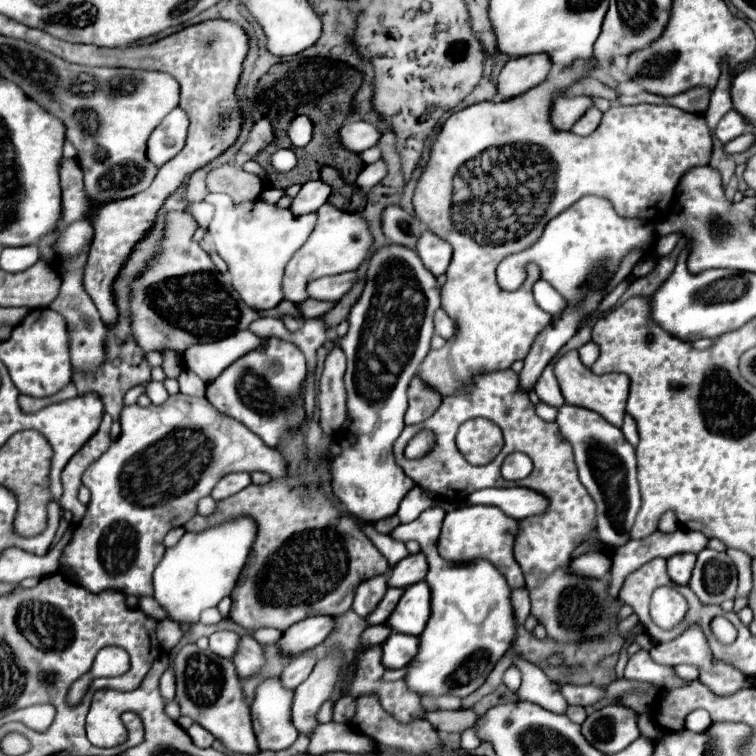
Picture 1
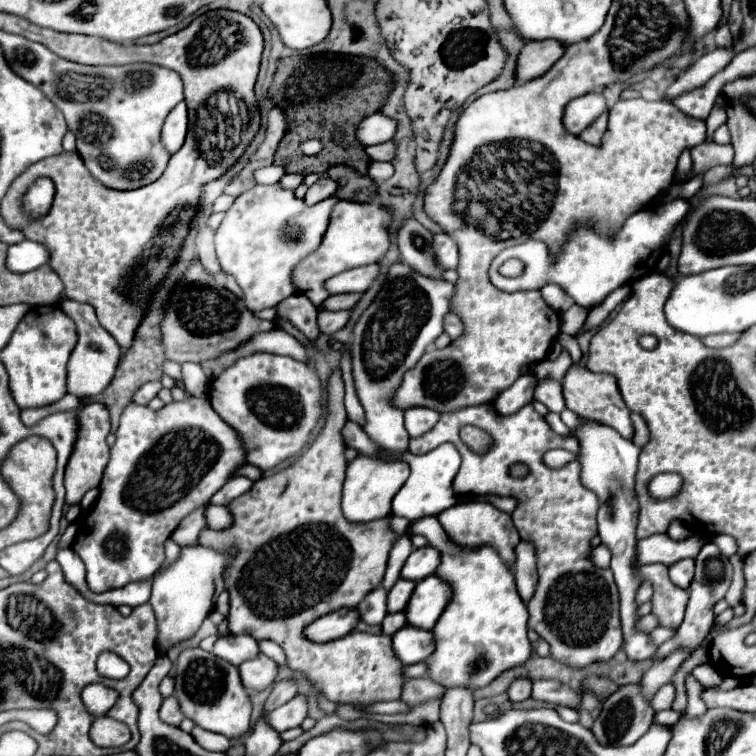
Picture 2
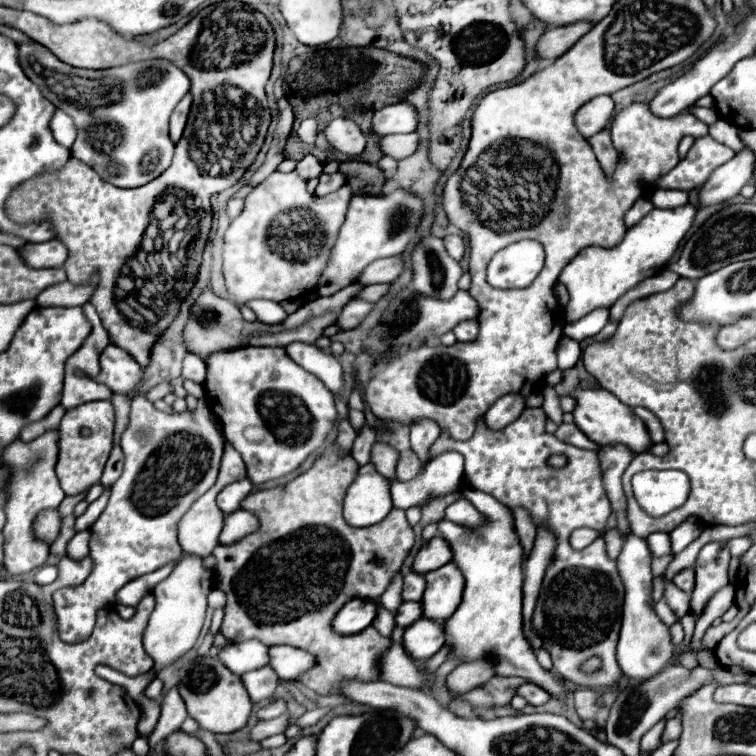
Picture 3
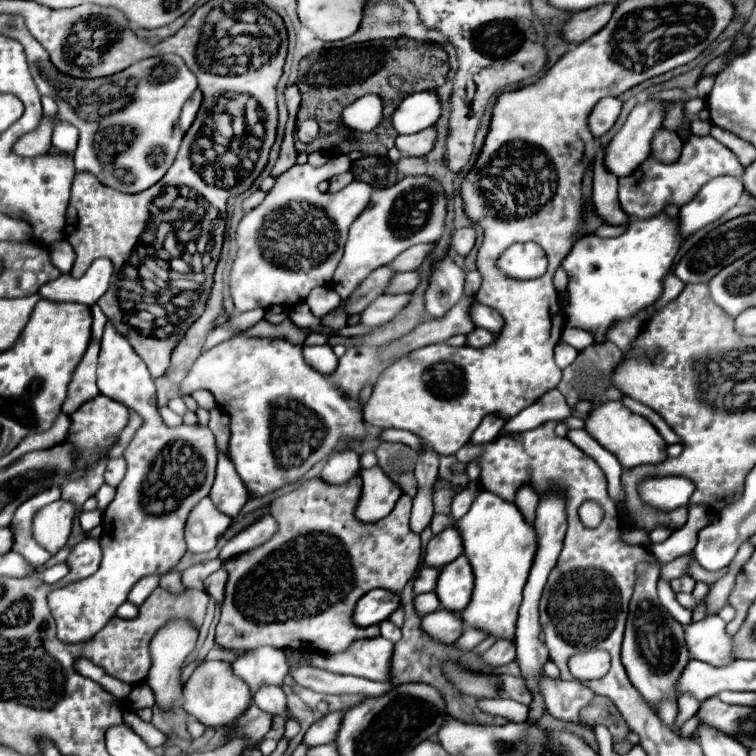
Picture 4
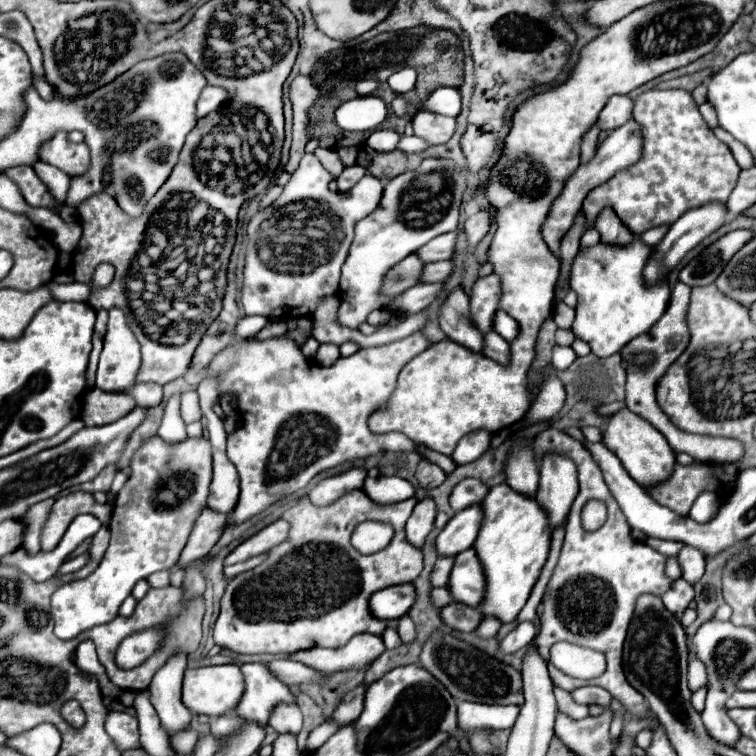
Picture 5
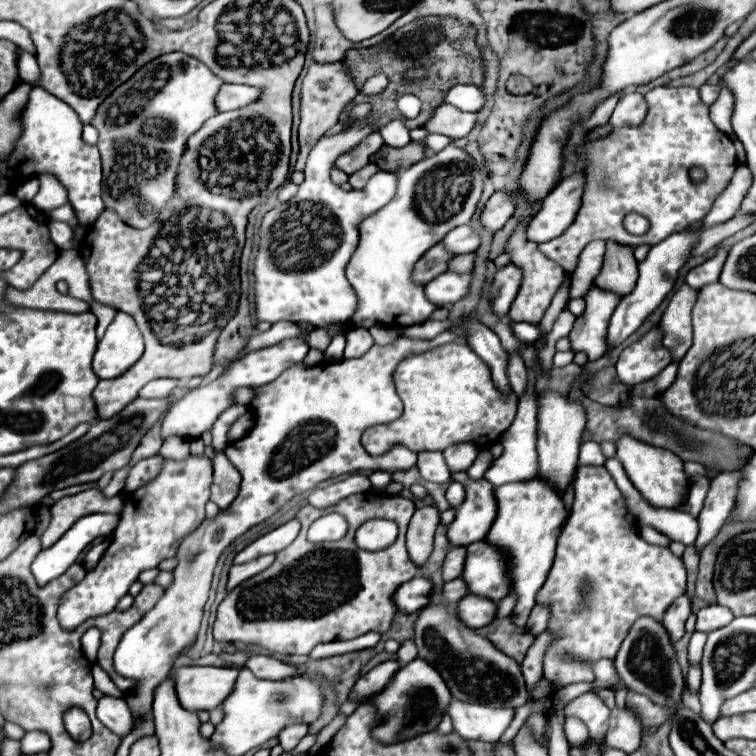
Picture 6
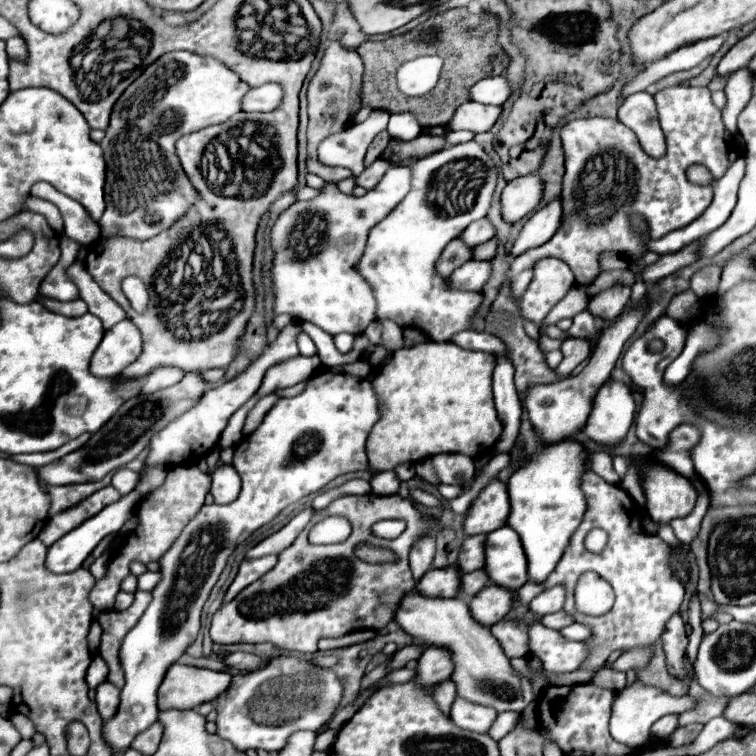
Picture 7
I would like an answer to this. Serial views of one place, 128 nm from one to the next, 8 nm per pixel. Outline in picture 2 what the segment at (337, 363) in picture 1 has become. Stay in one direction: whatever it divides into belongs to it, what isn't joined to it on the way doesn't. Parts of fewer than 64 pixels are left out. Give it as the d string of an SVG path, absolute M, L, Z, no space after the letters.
M334 370L328 380L328 420L312 446L286 470L260 478L254 486L240 498L228 504L234 514L234 526L222 532L206 528L200 536L200 544L206 548L226 552L228 548L236 548L236 556L228 560L224 570L224 584L230 594L230 612L226 616L230 634L250 634L256 640L272 640L280 644L288 656L290 670L302 672L308 680L332 702L336 704L372 704L378 700L398 700L402 692L402 664L396 660L392 650L390 636L376 636L368 632L356 632L354 638L340 638L332 642L310 642L304 636L304 628L308 622L338 610L338 608L354 608L360 600L382 584L388 554L400 534L392 532L388 520L372 520L366 524L352 524L340 512L340 496L342 484L346 478L346 458L344 458L344 438L342 428L346 424L344 410L344 382L342 372Z

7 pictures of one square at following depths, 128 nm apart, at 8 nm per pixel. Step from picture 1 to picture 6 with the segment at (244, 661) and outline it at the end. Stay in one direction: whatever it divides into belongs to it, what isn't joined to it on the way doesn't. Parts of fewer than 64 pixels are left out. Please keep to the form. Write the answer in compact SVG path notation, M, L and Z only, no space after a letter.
M306 724L288 726L288 728L284 728L284 730L280 732L278 744L282 746L284 752L292 752L292 750L298 746L298 742L300 742L306 734L308 734L308 726L306 726Z

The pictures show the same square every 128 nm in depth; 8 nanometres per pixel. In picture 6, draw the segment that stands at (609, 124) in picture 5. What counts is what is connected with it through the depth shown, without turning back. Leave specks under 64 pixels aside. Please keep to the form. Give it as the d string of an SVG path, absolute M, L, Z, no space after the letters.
M632 92L632 94L626 94L618 102L618 106L616 106L616 110L614 110L612 118L610 118L610 124L614 128L640 126L644 122L646 114L648 114L648 104L646 104L644 96L638 94L638 92Z

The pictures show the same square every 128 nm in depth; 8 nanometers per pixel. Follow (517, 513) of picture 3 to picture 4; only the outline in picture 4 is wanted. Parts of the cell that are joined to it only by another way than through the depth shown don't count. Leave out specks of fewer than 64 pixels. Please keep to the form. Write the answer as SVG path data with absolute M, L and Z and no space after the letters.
M524 484L524 486L520 486L518 492L516 492L516 500L514 500L514 502L516 502L516 506L520 508L520 512L524 514L524 518L526 518L528 522L534 522L534 518L536 518L538 500L540 500L540 496L538 496L538 492L534 490L532 484Z

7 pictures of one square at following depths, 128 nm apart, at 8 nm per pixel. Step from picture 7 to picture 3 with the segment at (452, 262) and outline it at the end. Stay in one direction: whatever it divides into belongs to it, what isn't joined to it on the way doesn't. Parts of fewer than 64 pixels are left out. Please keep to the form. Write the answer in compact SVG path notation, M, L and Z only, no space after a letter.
M356 282L356 284L350 284L348 288L336 292L334 296L310 300L310 302L302 304L302 308L298 312L290 314L284 322L274 324L274 326L266 326L260 320L246 322L240 314L240 308L232 300L222 300L212 290L204 290L194 306L194 318L188 322L188 326L184 330L184 342L190 352L194 352L202 358L206 358L218 350L242 348L242 346L288 346L292 342L314 344L322 336L324 328L336 324L344 304L348 304L352 298L356 298L362 292L362 288L364 286L360 282Z

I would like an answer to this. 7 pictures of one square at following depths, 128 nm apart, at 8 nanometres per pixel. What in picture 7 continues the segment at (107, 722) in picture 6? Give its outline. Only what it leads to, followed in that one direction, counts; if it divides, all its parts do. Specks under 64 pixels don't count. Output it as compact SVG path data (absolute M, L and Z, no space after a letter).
M104 680L96 688L96 704L98 704L98 712L104 720L112 718L118 710L118 704L120 704L120 690L112 682Z

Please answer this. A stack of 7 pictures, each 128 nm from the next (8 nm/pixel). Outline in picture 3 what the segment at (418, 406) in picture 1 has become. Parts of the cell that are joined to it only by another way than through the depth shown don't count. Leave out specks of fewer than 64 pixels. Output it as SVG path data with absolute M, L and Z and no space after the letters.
M420 420L420 422L410 424L412 450L414 450L416 456L420 458L422 466L432 458L432 456L430 456L430 446L434 444L436 436L440 436L440 428L438 428L436 422L432 422L432 420Z

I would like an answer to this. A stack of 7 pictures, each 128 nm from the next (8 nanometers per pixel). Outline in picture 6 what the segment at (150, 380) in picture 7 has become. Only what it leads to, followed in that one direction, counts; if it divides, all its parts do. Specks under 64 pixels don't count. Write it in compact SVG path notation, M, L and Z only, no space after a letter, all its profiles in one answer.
M160 378L160 380L152 380L148 382L139 392L139 396L144 398L162 398L168 396L174 388L176 388L178 380L174 378Z

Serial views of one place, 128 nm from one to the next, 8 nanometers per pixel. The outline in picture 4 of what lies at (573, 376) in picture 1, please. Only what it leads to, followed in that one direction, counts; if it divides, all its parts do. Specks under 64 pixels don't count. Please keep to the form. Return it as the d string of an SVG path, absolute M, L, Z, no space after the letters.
M604 402L604 404L596 406L590 412L590 416L586 418L586 430L606 450L610 450L626 470L642 466L642 464L660 464L668 458L668 454L666 454L668 444L656 432L656 428L646 418L630 412L622 402Z

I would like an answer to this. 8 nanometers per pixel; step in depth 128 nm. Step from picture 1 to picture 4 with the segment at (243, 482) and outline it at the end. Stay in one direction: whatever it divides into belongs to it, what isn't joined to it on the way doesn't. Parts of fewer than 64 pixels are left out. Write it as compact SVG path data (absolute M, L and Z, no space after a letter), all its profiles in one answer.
M218 450L218 466L216 466L216 480L214 486L210 490L210 498L214 502L214 506L228 514L228 516L236 516L242 506L248 500L248 490L242 484L240 476L234 470L234 464L228 460L228 456L224 452Z

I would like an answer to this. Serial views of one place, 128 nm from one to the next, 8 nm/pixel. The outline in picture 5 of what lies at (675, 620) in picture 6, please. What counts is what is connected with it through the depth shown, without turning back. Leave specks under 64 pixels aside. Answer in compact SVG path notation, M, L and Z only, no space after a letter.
M678 578L672 588L662 596L662 602L666 606L668 612L672 612L678 620L682 618L684 610L688 608L688 604L694 600L694 588L684 580L684 578Z

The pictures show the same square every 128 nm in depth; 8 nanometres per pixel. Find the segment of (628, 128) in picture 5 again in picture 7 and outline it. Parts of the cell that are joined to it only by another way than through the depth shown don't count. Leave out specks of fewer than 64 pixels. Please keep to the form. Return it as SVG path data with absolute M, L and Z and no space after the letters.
M552 200L550 204L546 204L544 208L536 210L528 222L524 224L524 230L520 232L514 248L512 248L512 254L514 256L520 256L522 252L534 248L534 246L542 246L544 242L548 242L556 228L560 226L560 220L562 220L562 206L560 206L560 200Z

